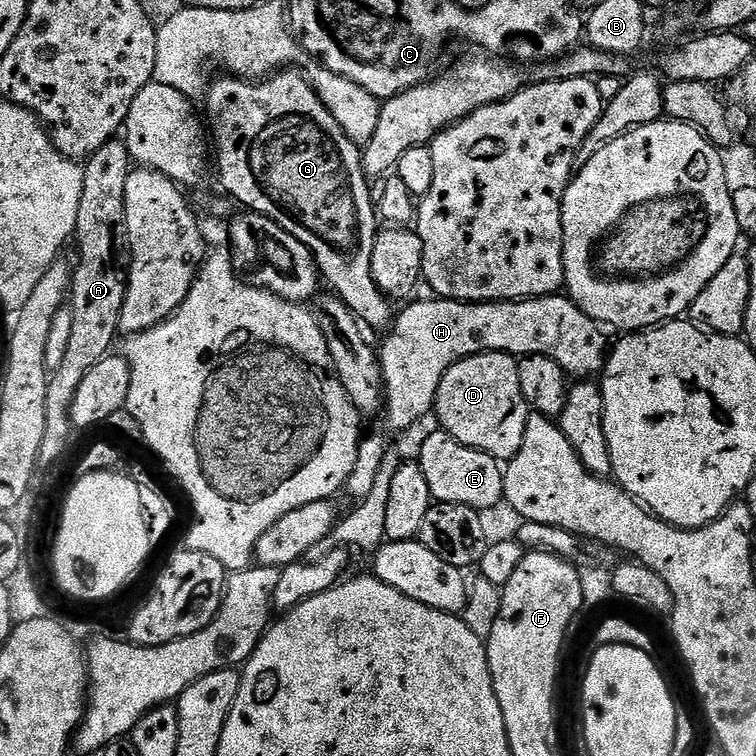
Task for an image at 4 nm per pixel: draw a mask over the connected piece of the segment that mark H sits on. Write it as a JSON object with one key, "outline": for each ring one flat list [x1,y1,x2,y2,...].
{"outline":[[567,295,499,302,431,299,413,299,408,302,413,304,401,312,399,309,387,329,384,345,378,348,384,379,382,417,396,432,418,423,420,416,435,409,438,386,446,370,465,356,477,356,479,352,504,352,517,358,545,356,554,358,572,378,599,377,608,363,609,333]]}

